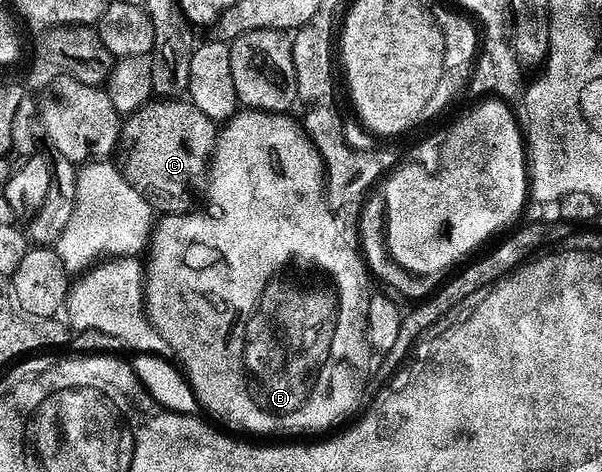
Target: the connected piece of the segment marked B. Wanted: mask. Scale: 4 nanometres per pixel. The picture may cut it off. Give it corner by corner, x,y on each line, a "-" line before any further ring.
243,109
225,123
225,126
217,131
214,156
208,163
210,214
187,212
159,217
150,237
150,259
144,262
146,315
150,317
156,332
160,332
164,344
168,344
170,354
182,361
180,370
190,383
199,407
203,411
206,409
215,423
223,422
218,424
223,427
231,426
234,430
247,430
250,434
310,434
313,430
329,431
339,425
337,422
345,414
353,415
359,409
358,401
362,398
366,377
372,374
372,351
366,340
364,305
368,289
366,290
362,283
368,278
368,270
353,245
350,247
346,242
333,242
330,239
330,226
326,223
330,214
322,204
324,184
321,180
319,155
299,129
296,130
289,118
286,114
267,114
265,111

